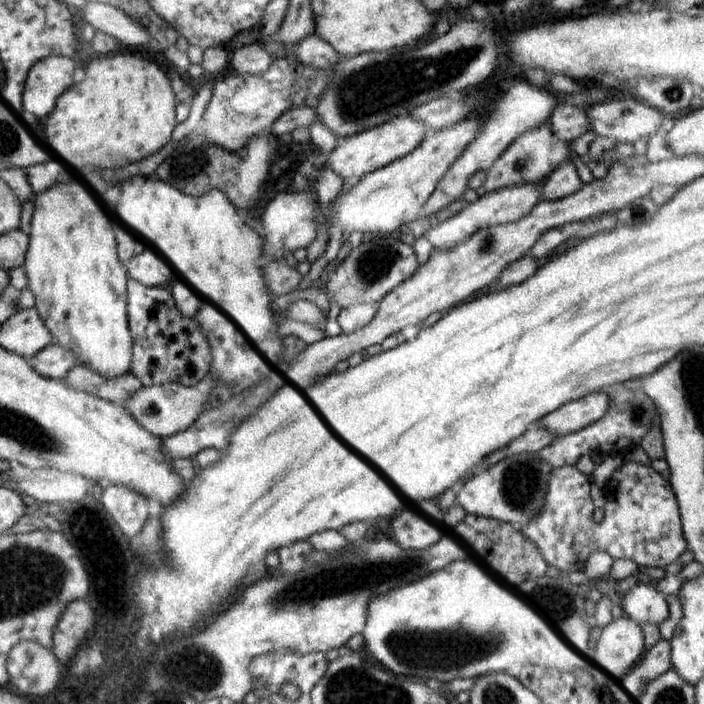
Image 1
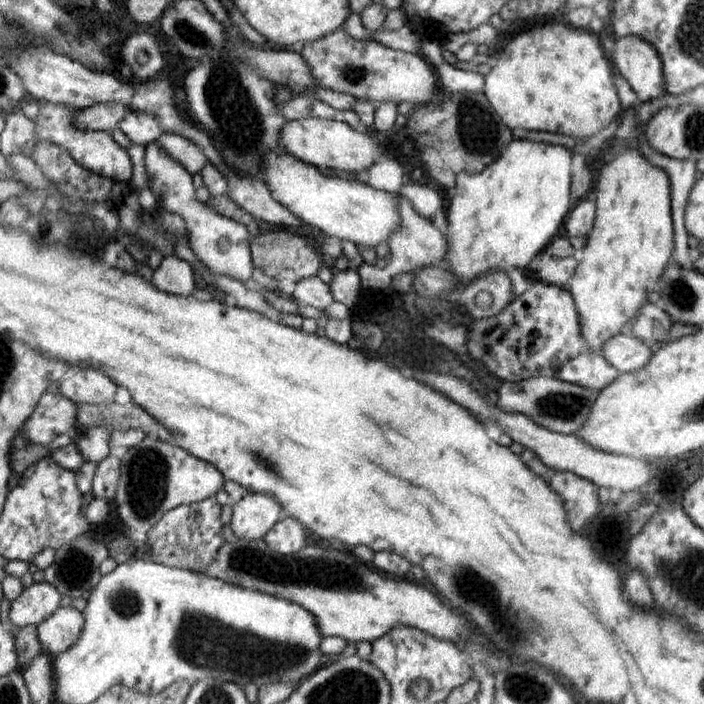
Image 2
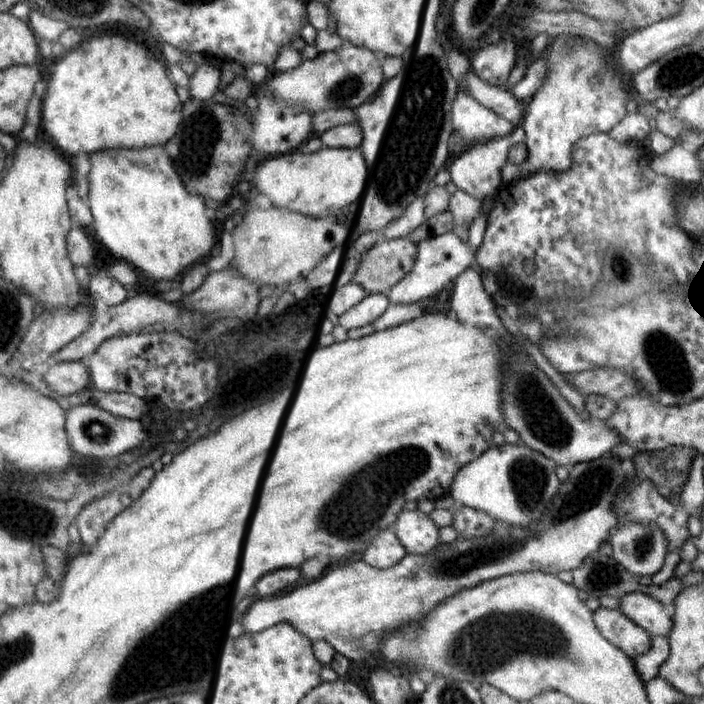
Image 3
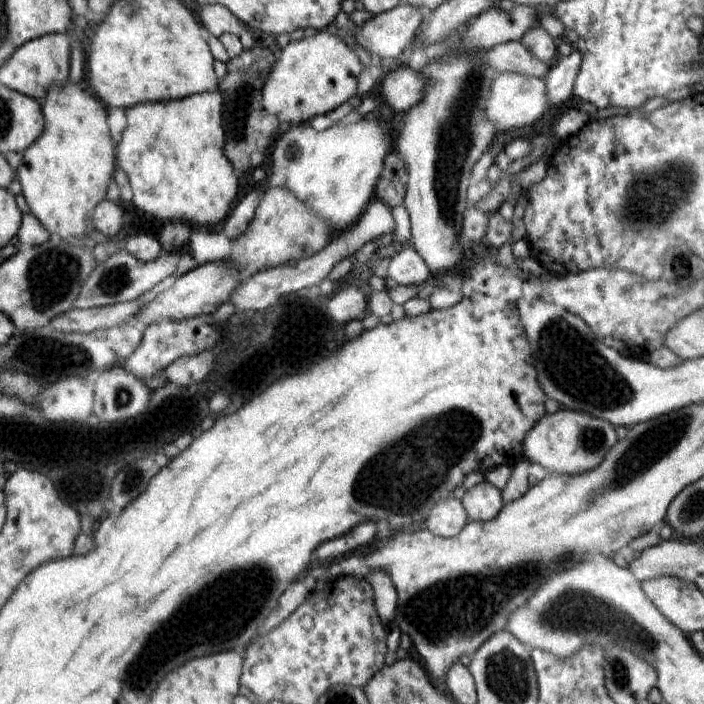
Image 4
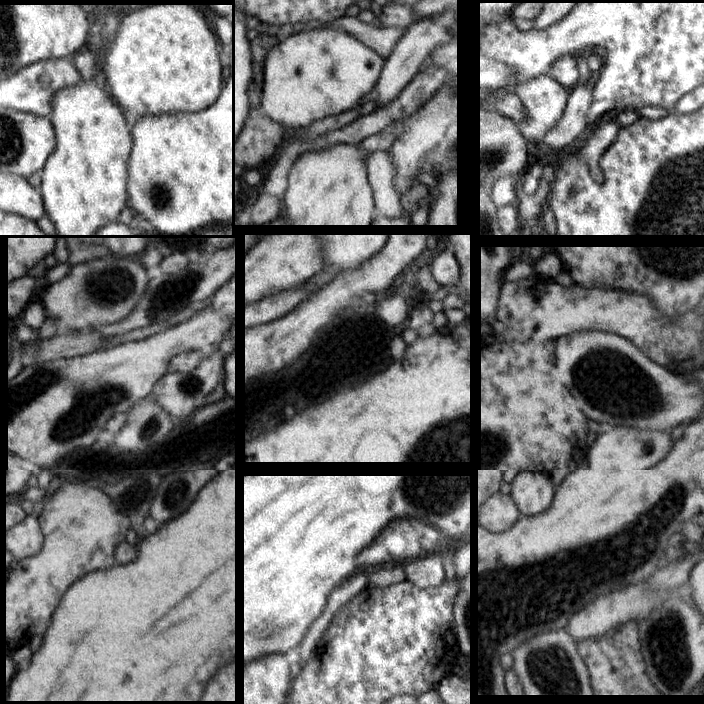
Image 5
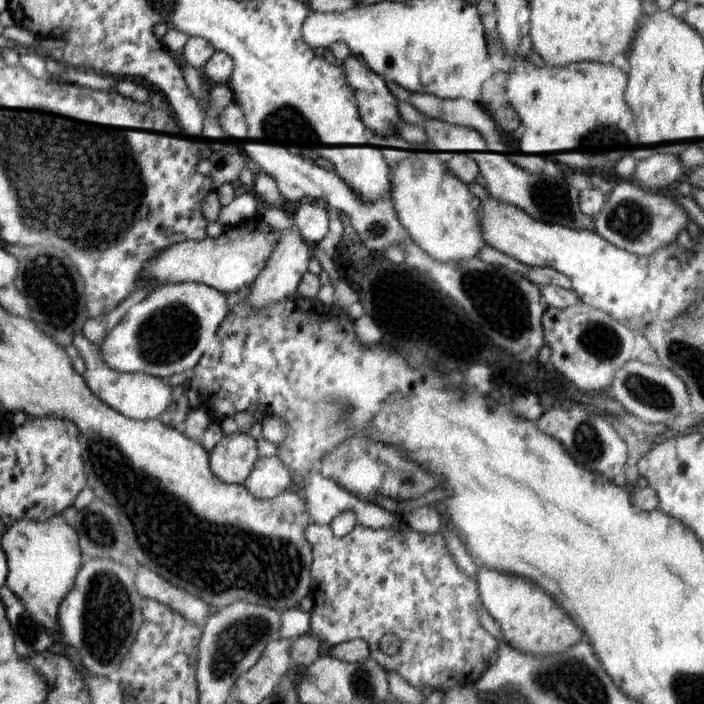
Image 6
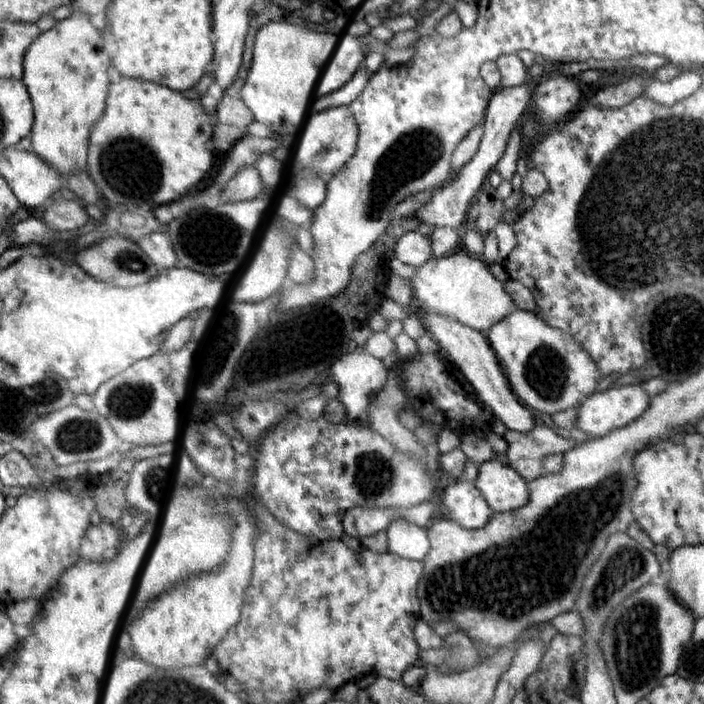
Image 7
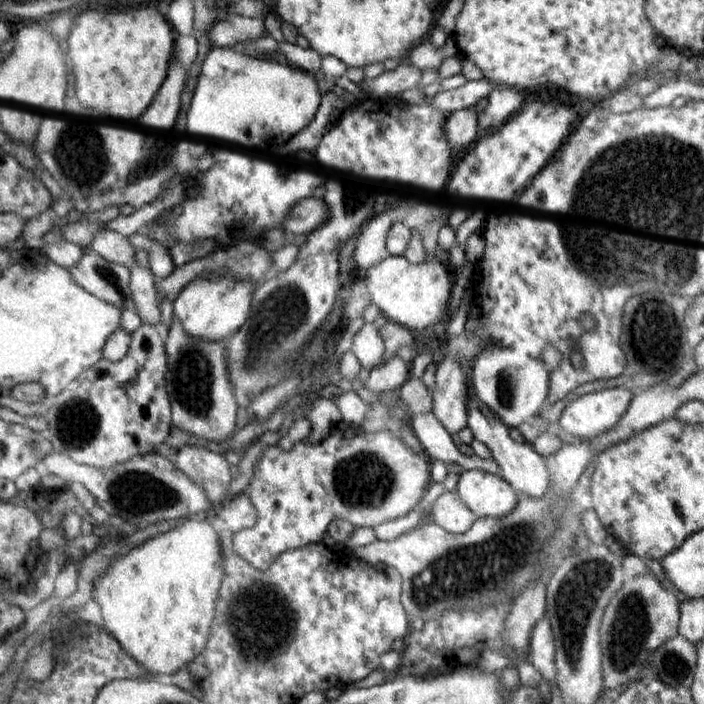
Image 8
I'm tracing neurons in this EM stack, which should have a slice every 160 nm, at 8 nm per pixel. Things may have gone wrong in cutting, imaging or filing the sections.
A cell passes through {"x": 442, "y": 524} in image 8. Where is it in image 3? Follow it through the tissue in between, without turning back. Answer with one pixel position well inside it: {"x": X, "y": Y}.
{"x": 386, "y": 553}

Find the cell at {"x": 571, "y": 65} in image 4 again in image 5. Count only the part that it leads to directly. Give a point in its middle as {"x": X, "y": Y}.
{"x": 575, "y": 122}

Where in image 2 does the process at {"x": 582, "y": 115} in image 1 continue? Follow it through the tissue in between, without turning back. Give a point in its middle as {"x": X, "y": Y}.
{"x": 141, "y": 129}

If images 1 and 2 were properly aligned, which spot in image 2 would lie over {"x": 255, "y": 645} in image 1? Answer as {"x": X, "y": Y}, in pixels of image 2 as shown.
{"x": 448, "y": 643}

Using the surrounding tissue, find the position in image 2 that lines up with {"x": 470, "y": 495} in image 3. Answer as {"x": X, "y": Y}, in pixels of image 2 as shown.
{"x": 190, "y": 486}

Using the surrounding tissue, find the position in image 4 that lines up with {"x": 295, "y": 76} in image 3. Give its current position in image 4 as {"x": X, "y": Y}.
{"x": 324, "y": 40}

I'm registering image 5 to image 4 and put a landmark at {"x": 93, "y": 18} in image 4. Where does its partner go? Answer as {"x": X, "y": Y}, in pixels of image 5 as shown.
{"x": 108, "y": 42}

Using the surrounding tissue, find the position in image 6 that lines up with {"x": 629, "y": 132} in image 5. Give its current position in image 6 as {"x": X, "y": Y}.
{"x": 133, "y": 107}

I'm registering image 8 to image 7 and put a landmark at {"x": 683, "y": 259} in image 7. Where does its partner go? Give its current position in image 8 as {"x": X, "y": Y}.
{"x": 660, "y": 258}

